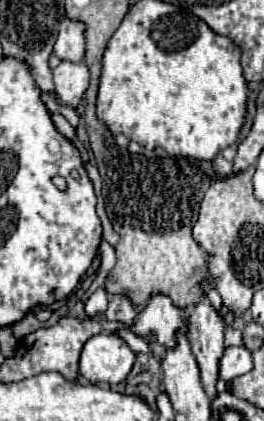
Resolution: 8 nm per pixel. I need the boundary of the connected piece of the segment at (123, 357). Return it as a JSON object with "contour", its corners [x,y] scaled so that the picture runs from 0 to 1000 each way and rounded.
{"contour":[[[371,791],[341,800],[311,829],[303,891],[364,914],[447,914],[485,895],[508,857],[515,843],[470,805],[417,791]]]}

